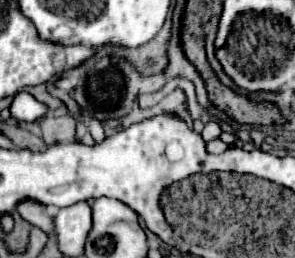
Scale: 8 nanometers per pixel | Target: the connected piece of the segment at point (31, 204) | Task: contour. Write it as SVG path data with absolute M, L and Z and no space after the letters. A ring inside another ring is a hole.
M20 200L16 204L16 212L28 220L32 226L42 228L48 236L54 236L54 218L46 212L46 206L36 202L36 200Z

